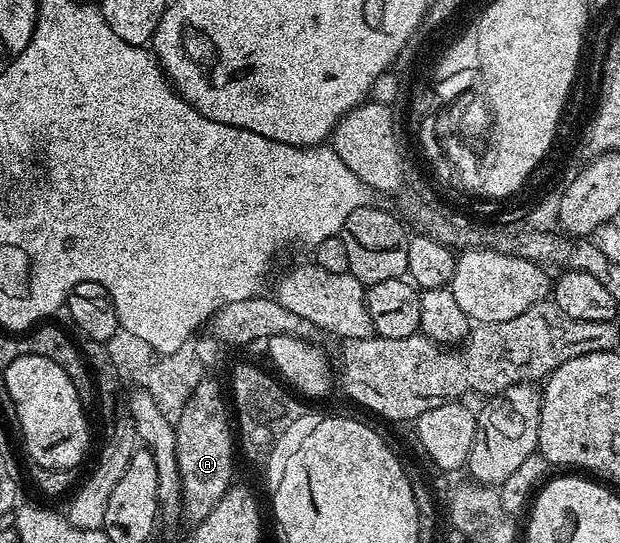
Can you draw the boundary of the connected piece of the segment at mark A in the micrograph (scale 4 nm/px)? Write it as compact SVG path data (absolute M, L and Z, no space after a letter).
M206 377L194 386L175 424L175 457L181 470L180 514L186 515L190 524L202 523L229 491L234 482L233 449L235 453L235 431L231 426L226 392L221 392L213 377Z

